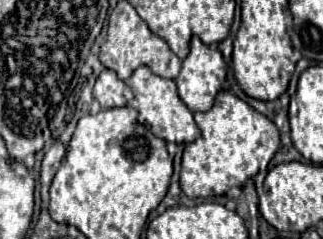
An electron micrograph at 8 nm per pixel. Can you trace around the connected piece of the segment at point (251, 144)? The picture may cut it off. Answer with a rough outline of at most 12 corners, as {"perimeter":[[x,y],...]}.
{"perimeter":[[227,90],[195,112],[179,176],[219,196],[267,170],[275,122]]}

